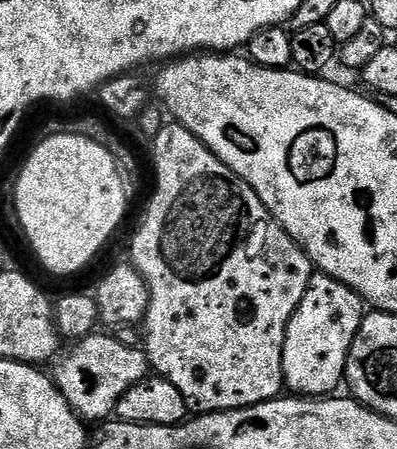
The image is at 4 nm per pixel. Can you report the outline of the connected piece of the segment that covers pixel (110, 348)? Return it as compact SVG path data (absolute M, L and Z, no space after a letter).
M95 334L77 341L71 347L74 349L57 361L59 364L56 383L60 394L86 422L102 419L105 421L113 417L118 407L118 399L128 394L132 386L147 379L152 372L150 359L141 347L124 346L124 342L120 342L114 334L102 335Z

